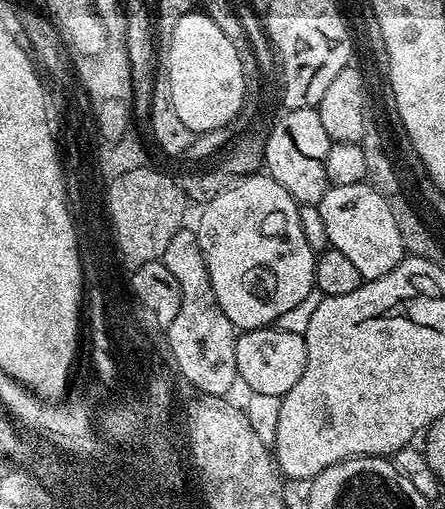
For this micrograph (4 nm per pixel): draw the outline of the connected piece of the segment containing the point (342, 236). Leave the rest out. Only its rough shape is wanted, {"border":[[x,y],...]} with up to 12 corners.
{"border":[[364,181],[318,204],[329,246],[381,277],[406,256],[389,199]]}

